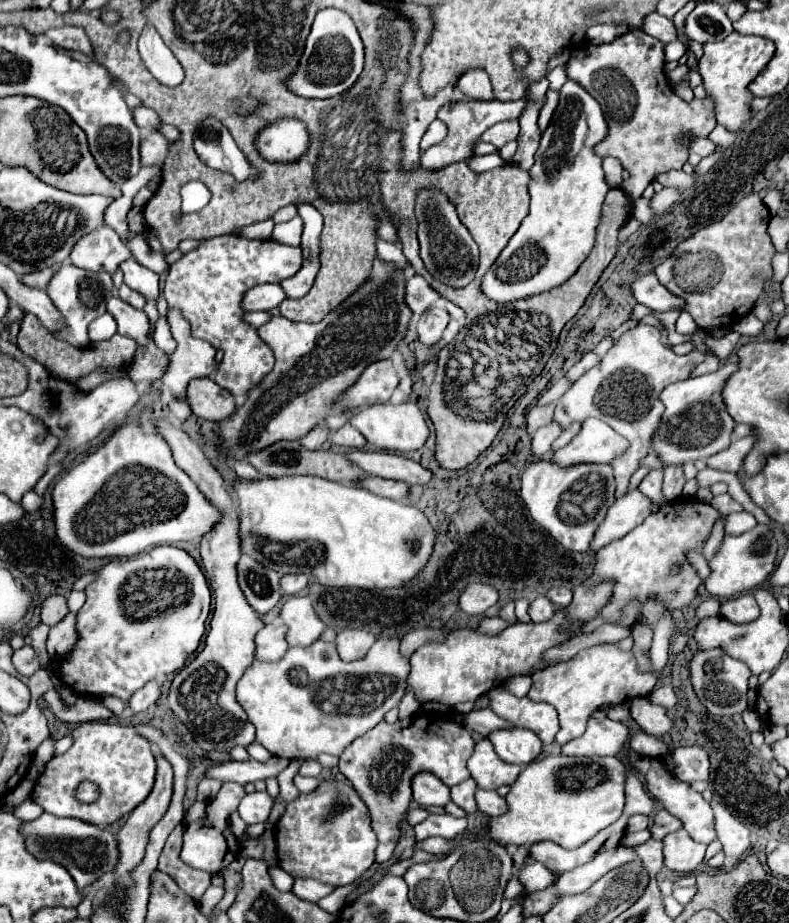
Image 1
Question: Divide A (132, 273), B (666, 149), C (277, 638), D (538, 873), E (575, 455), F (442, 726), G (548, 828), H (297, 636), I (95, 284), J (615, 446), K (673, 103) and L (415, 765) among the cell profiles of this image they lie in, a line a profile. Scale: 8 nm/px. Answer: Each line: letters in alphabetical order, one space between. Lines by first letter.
A
B K
C
D
E J
F L
G
H
I

